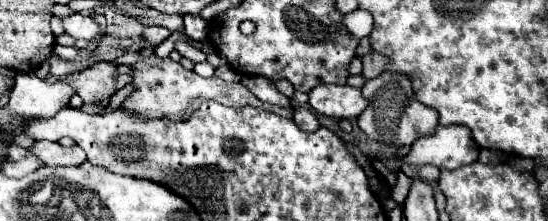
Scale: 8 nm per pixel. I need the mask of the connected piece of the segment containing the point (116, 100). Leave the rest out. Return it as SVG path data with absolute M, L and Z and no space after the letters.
M127 84L122 89L120 89L116 94L112 96L106 112L111 112L118 109L121 106L123 100L125 100L125 98L127 98L127 96L129 96L129 94L131 94L134 89L135 88L133 88L132 84Z

